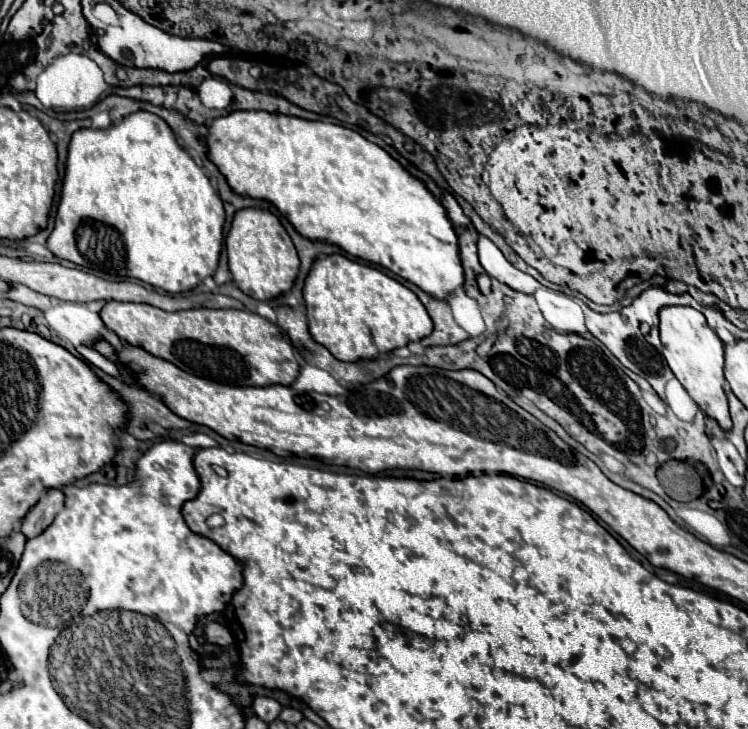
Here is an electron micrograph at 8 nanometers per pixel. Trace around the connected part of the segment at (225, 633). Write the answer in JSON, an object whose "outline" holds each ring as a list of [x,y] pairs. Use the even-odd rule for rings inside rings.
{"outline":[[[208,623],[204,627],[204,637],[208,643],[212,645],[230,645],[232,643],[232,635],[226,627],[218,625],[218,623]]]}

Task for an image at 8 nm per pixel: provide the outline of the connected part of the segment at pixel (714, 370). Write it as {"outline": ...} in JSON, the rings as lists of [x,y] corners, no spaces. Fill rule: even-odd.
{"outline":[[[664,307],[660,311],[660,339],[664,345],[664,357],[688,395],[720,425],[722,431],[730,431],[732,421],[724,393],[724,343],[716,331],[708,327],[706,317],[692,307]]]}

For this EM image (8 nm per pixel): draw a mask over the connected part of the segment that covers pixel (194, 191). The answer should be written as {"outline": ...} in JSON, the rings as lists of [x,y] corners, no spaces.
{"outline":[[[138,111],[138,113],[124,117],[120,123],[116,123],[108,129],[80,129],[72,135],[72,141],[68,147],[66,177],[62,181],[62,195],[60,195],[58,213],[56,213],[56,223],[54,223],[52,235],[48,237],[46,247],[58,259],[72,261],[72,263],[88,267],[92,271],[104,271],[104,273],[112,273],[112,275],[120,275],[120,277],[134,277],[152,287],[158,287],[166,293],[176,295],[176,293],[192,291],[194,287],[198,287],[202,283],[202,279],[212,277],[216,273],[220,251],[222,251],[222,241],[224,241],[224,221],[226,221],[226,213],[224,213],[224,205],[222,205],[220,197],[212,189],[212,185],[210,185],[208,177],[202,173],[202,169],[192,161],[192,157],[184,149],[178,147],[172,129],[160,117],[156,117],[148,111]]]}

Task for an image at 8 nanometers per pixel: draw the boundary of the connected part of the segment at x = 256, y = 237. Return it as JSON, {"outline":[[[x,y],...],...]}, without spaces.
{"outline":[[[262,209],[236,211],[232,229],[226,237],[226,251],[234,283],[240,291],[258,301],[270,301],[288,293],[300,271],[300,259],[286,229],[280,225],[276,215]]]}

